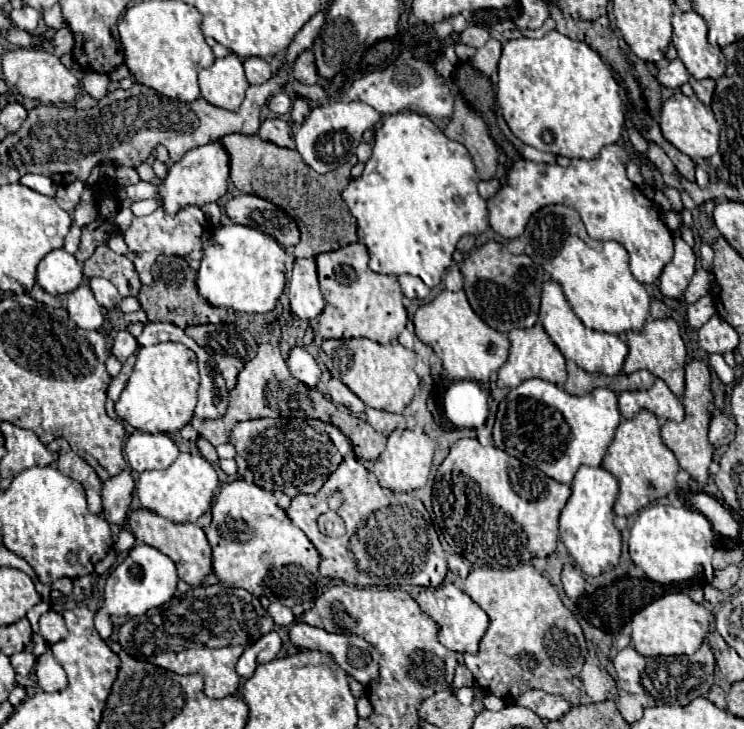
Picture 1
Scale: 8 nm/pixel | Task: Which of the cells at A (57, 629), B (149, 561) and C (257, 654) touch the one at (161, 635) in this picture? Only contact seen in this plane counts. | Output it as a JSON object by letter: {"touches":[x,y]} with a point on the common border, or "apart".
{"A":"apart","B":{"touches":[151,608]},"C":{"touches":[246,649]}}

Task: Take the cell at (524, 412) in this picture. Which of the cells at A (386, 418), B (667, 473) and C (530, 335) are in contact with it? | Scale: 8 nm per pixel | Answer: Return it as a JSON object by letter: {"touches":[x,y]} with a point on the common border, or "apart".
{"A":"apart","B":{"touches":[611,441]},"C":{"touches":[539,379]}}

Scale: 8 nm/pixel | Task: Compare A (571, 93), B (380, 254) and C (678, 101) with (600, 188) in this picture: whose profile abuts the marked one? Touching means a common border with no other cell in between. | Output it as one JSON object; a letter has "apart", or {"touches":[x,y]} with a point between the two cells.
{"A":{"touches":[597,156]},"B":{"touches":[488,213]},"C":"apart"}

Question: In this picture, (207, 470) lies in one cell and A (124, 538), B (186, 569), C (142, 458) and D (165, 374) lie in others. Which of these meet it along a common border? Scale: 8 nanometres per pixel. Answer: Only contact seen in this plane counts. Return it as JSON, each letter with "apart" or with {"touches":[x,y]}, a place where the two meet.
{"A":"apart","B":{"touches":[167,517]},"C":{"touches":[162,469]},"D":"apart"}

